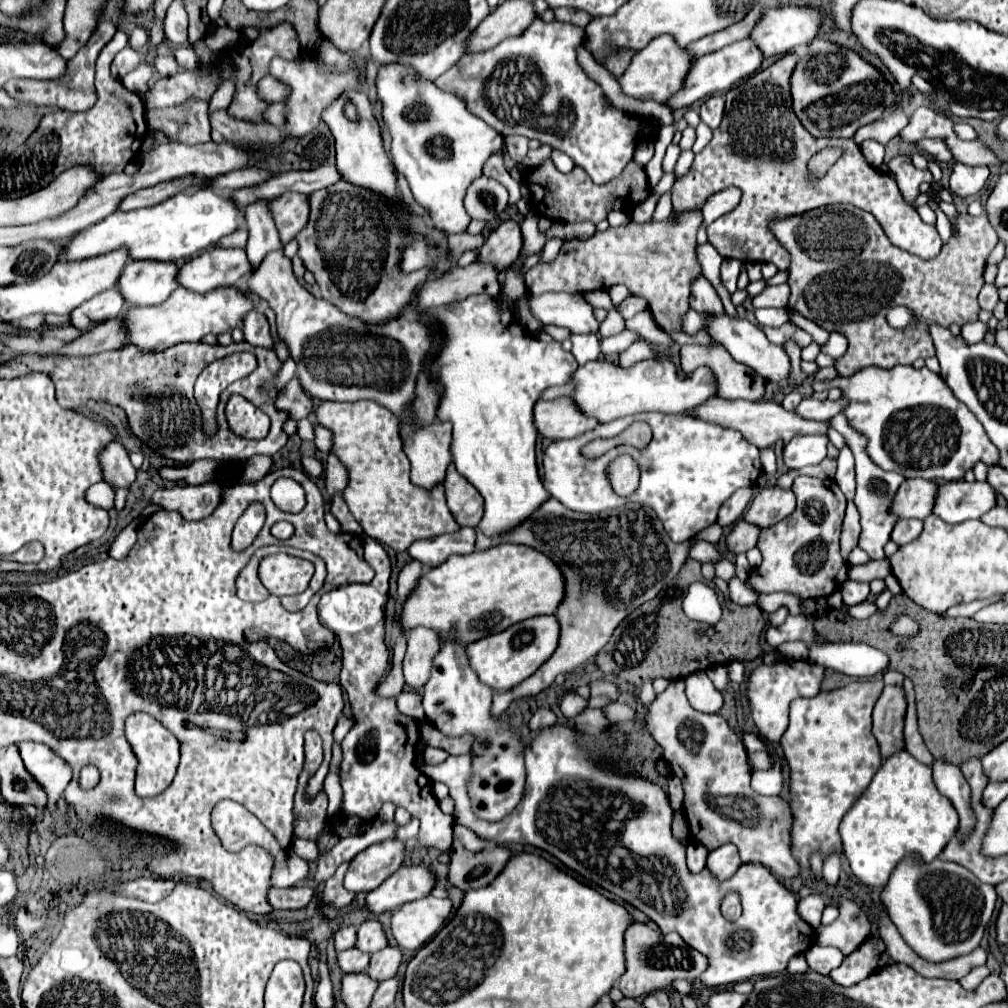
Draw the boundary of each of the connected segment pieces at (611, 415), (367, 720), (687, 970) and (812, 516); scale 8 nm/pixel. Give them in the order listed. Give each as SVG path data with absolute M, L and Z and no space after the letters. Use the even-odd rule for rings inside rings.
M606 359L590 361L580 365L572 377L572 403L588 417L594 417L598 423L608 423L620 417L644 413L644 411L660 411L660 413L684 413L704 399L716 395L716 379L708 367L696 369L692 375L684 375L672 361L668 359L646 359L632 367L620 367Z
M366 536L363 545L364 558L375 572L373 580L368 585L344 585L332 589L322 595L318 603L320 623L334 631L343 651L339 682L348 693L354 718L350 733L342 741L342 815L358 817L366 823L376 819L380 807L390 801L396 807L408 809L420 821L420 847L448 851L452 845L454 819L452 815L444 815L440 811L430 779L416 771L416 721L406 719L396 711L396 699L382 699L376 695L376 685L388 669L388 649L384 645L384 607L388 601L392 565L380 543ZM408 723L414 723L414 731L408 731Z
M634 923L634 927L628 927L626 931L626 971L618 979L618 987L624 993L624 997L640 999L654 989L664 989L668 987L674 979L686 979L686 981L696 981L708 967L708 959L686 945L682 937L670 935L668 943L662 933L652 931L650 927L642 923Z
M796 477L792 491L796 495L796 511L780 523L762 529L758 537L758 549L764 555L760 567L750 571L748 583L758 593L788 591L810 597L828 597L840 589L840 583L848 579L848 565L840 555L840 531L846 509L846 499L834 479Z

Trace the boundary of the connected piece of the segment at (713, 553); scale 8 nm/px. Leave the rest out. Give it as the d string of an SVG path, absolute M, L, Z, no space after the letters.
M698 539L692 547L690 547L690 559L696 559L700 563L714 563L720 559L720 553L714 549L712 543Z

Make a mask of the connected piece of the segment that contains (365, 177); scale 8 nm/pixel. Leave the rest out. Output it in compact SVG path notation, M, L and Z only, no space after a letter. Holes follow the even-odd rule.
M348 91L342 93L338 99L334 99L322 113L322 121L330 127L332 137L336 141L336 165L342 171L342 179L372 189L380 195L386 195L386 199L390 201L398 201L398 185L396 185L396 175L392 171L388 153L384 149L382 137L380 137L380 125L372 115L372 105L366 97L364 91ZM346 103L354 103L358 109L358 119L350 121L344 115L344 105Z

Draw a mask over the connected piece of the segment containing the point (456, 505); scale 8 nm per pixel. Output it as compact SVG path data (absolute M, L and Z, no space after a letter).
M454 463L448 465L444 485L448 507L460 527L476 527L484 513L484 499L478 489L456 471Z

